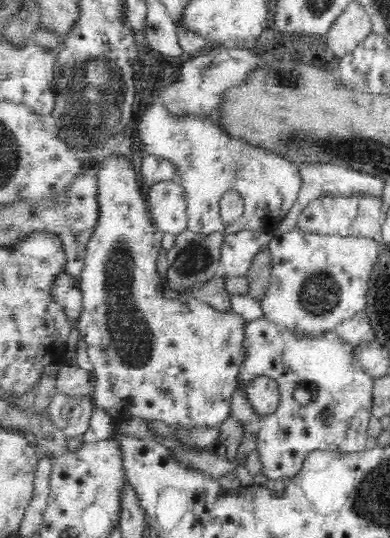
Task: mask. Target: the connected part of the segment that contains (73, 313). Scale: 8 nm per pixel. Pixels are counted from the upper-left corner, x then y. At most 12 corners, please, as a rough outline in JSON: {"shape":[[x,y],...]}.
{"shape":[[66,273],[50,284],[52,301],[68,322],[80,316],[81,292]]}

